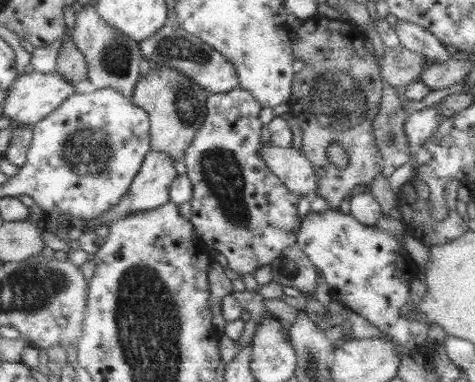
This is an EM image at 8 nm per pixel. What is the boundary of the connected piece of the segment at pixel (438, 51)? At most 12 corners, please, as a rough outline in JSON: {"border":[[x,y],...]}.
{"border":[[397,19],[399,45],[423,53],[430,64],[450,58],[423,27]]}

